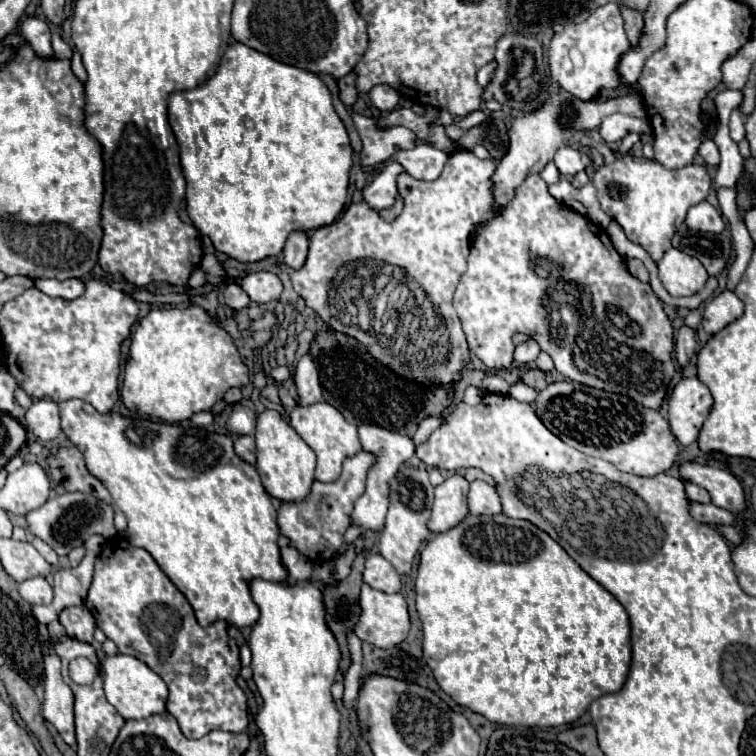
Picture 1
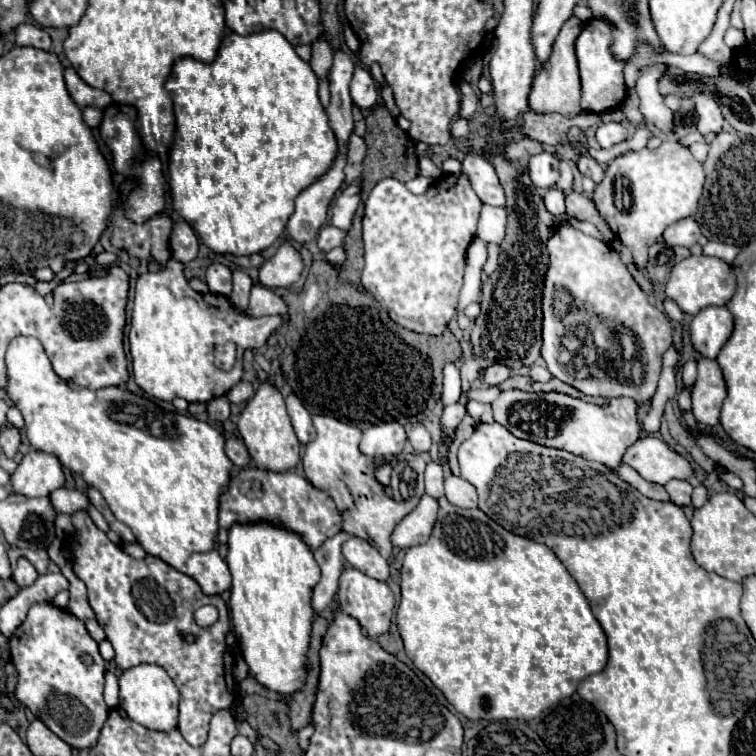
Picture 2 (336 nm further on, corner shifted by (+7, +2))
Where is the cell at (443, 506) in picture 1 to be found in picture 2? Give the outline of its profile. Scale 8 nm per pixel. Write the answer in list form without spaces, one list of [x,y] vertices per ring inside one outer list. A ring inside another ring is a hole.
[[[428,494],[422,496],[420,504],[400,520],[400,524],[392,532],[392,544],[398,548],[410,548],[416,544],[426,544],[430,538],[432,526],[436,522],[438,504]]]

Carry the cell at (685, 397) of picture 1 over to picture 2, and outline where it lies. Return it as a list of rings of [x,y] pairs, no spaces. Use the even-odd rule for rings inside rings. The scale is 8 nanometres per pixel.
[[[698,360],[698,380],[692,390],[692,414],[706,426],[720,422],[720,408],[726,398],[726,382],[716,360]]]

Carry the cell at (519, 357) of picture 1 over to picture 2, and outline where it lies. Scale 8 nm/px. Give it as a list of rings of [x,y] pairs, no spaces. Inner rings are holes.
[[[492,364],[484,372],[484,384],[486,386],[498,386],[510,376],[510,370],[504,364]]]

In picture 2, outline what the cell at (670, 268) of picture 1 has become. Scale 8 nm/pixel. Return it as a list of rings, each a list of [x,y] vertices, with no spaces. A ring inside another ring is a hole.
[[[704,254],[690,256],[678,262],[672,268],[670,278],[666,282],[666,296],[674,300],[682,308],[682,312],[692,314],[692,316],[708,306],[724,306],[734,296],[734,290],[736,290],[736,274],[732,266],[720,258],[712,258]]]

